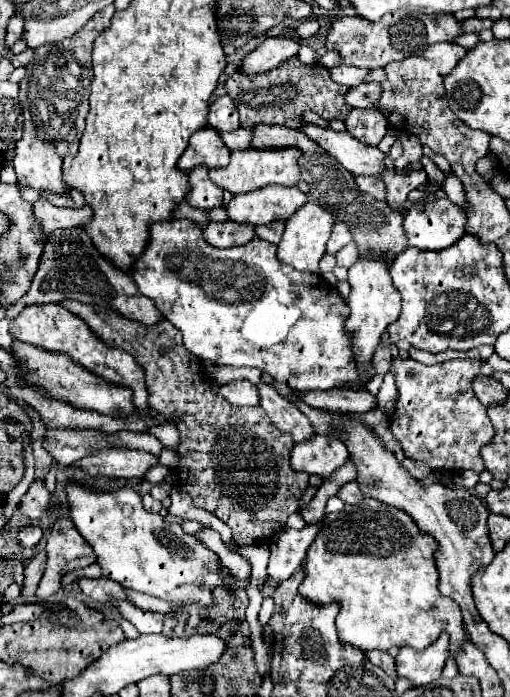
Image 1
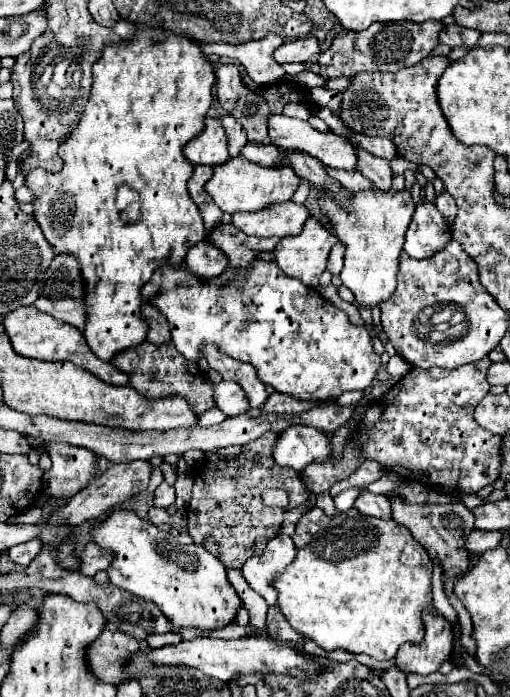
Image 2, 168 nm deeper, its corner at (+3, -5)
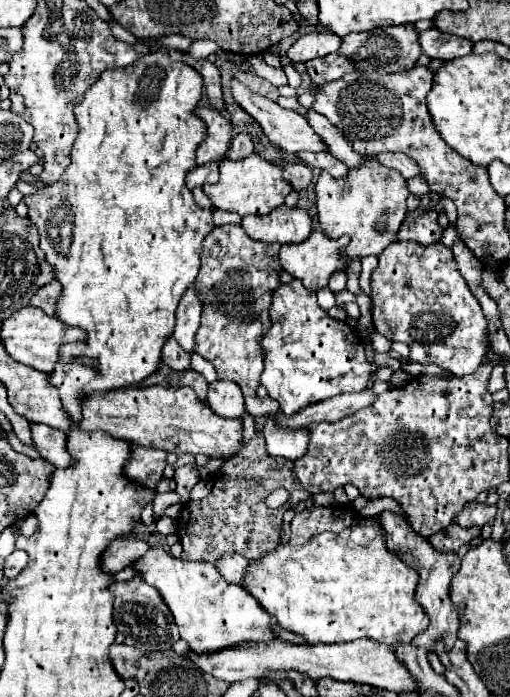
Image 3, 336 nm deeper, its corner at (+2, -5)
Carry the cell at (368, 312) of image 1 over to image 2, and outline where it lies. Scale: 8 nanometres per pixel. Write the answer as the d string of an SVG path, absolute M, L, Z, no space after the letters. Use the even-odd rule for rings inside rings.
M369 189L351 193L349 207L339 205L329 191L319 191L319 207L333 225L333 235L345 245L345 267L341 281L355 295L355 305L379 305L395 291L395 277L399 271L399 253L403 251L405 229L411 223L415 203L407 191Z

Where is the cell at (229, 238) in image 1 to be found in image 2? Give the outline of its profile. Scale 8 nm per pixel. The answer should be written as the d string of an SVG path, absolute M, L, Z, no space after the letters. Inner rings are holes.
M205 241L191 247L187 253L187 259L185 259L187 271L191 275L195 275L199 281L209 281L209 279L221 275L225 269L225 263L227 263L225 255Z

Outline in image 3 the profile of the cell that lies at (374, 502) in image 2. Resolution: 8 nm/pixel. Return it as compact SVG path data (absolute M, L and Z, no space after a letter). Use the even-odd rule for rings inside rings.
M382 511L378 521L386 531L386 543L388 543L390 551L402 553L402 559L406 563L410 563L420 575L420 581L418 581L414 597L422 605L426 615L430 617L430 625L422 635L416 635L416 639L412 643L416 647L424 647L428 653L432 653L436 641L440 641L440 643L444 643L444 649L450 651L454 641L456 641L456 633L458 633L458 609L460 607L454 607L454 603L450 601L448 585L450 585L450 581L454 577L454 571L458 571L458 567L460 567L460 559L456 557L456 553L442 555L442 553L434 551L434 547L430 547L430 543L426 539L422 539L412 527L406 525L406 521L402 517L398 517L392 511Z

